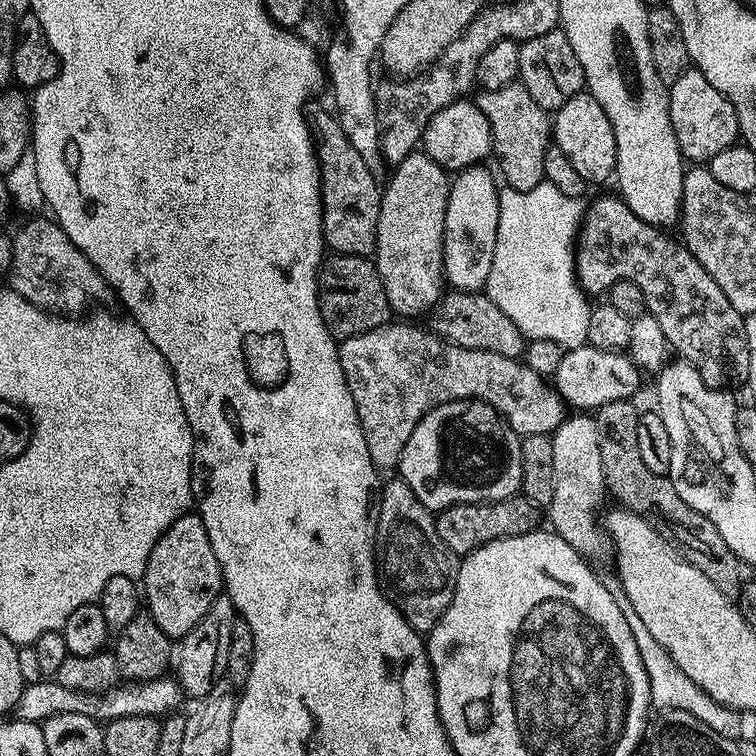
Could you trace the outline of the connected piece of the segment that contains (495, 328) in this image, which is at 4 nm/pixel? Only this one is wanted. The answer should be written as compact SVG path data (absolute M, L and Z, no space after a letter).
M452 290L441 295L427 320L427 327L447 344L462 346L466 350L486 350L513 358L524 355L526 337L510 322L510 318L506 318L506 314L502 314L502 310L498 310L498 306L494 306L494 302L483 291Z

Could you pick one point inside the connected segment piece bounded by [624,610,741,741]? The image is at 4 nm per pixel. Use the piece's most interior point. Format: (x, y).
(670, 689)

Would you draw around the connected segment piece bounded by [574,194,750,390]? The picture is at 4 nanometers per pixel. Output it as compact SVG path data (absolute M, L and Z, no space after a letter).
M612 194L612 196L600 196L591 205L590 203L585 207L584 215L581 219L579 229L576 234L574 243L574 255L576 258L576 282L584 290L589 297L599 294L607 293L610 286L614 286L614 282L625 280L626 282L634 282L634 286L638 286L638 290L642 290L642 298L644 299L644 306L647 315L655 318L658 326L662 326L662 334L666 334L668 339L669 349L679 359L687 362L690 366L694 366L694 370L698 370L698 374L702 378L702 382L706 382L708 388L718 388L721 390L731 389L731 384L743 385L750 374L750 342L746 338L746 326L744 321L746 319L745 313L734 310L734 306L730 306L730 298L726 298L726 294L722 294L722 286L718 286L718 282L714 282L714 278L710 278L710 274L706 274L706 270L698 262L698 258L694 258L688 253L687 248L679 243L674 244L666 237L662 236L661 232L655 225L642 222L642 218L638 218L638 214L634 214L634 210L630 210L630 206L626 206L626 202L621 200L619 195Z

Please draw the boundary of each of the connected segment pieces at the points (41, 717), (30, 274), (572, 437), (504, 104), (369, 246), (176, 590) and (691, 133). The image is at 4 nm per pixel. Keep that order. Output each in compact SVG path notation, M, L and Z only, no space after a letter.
M160 675L156 680L130 680L117 683L104 692L87 692L74 690L70 686L62 686L55 678L37 679L37 684L25 683L24 693L18 698L14 709L17 720L40 724L49 720L54 714L86 714L86 718L94 718L107 722L114 718L130 718L131 716L154 716L164 718L182 701L182 689L175 679Z
M28 218L24 225L12 236L12 275L10 277L11 291L17 292L34 306L60 318L72 318L80 312L100 291L105 291L104 279L100 272L66 238L60 225L51 218Z
M572 414L569 415L560 425L556 428L555 432L550 436L552 445L554 446L554 498L546 506L546 512L548 512L548 520L550 523L551 531L557 532L562 539L566 542L570 542L570 546L574 546L581 554L588 554L588 551L596 544L596 524L598 528L598 522L592 518L592 507L599 502L600 498L606 494L604 487L604 475L602 474L602 449L598 447L598 426L596 425L596 417L592 414Z
M513 82L498 90L477 91L474 103L478 106L478 110L482 110L482 114L486 114L486 122L490 122L492 127L492 156L497 166L500 167L499 175L502 180L502 175L504 175L503 183L519 192L534 190L534 186L545 183L544 163L546 162L546 150L554 136L554 124L549 113L544 112L542 106L534 102L534 98L530 98L530 90L526 90L519 82Z
M305 104L304 119L308 122L308 130L312 133L312 143L316 149L316 160L320 163L320 205L322 206L322 230L324 243L333 253L341 256L371 257L376 251L376 231L378 230L378 214L380 213L381 185L376 185L373 165L364 161L362 154L350 146L350 138L342 130L335 111L323 108L320 104Z
M185 514L178 517L158 538L154 550L150 550L150 558L146 562L146 570L142 577L142 596L146 601L148 615L158 622L158 626L170 638L185 636L198 622L202 622L202 614L210 610L214 598L222 595L224 575L218 566L218 558L214 558L214 546L210 546L210 538L206 534L206 526L199 514Z
M689 67L668 89L670 102L670 122L674 126L674 138L678 138L680 153L688 162L707 162L714 158L714 154L726 150L737 143L740 136L738 114L734 106L706 78L697 68Z

